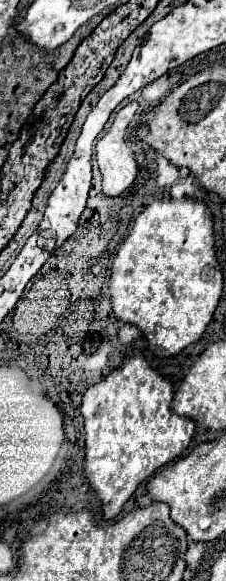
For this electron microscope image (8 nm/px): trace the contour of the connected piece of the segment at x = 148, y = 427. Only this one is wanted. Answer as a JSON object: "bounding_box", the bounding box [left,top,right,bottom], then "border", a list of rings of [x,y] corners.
{"bounding_box":[81,350,195,521],"border":[[[135,350],[129,358],[123,360],[119,368],[115,368],[101,382],[89,386],[83,394],[81,414],[85,420],[85,480],[101,498],[101,519],[110,521],[123,508],[123,504],[133,496],[141,482],[145,482],[151,474],[155,474],[167,462],[179,458],[193,440],[195,420],[179,416],[171,410],[173,402],[173,384],[169,378],[161,376],[151,364],[145,360],[141,350]]]}

